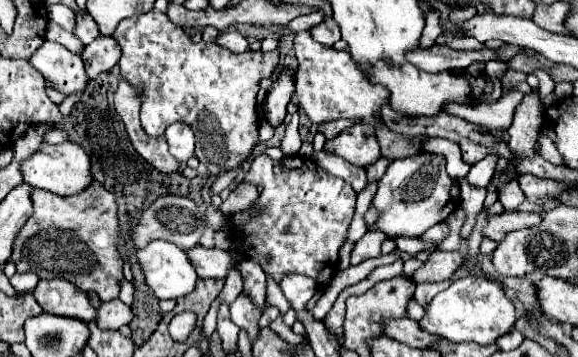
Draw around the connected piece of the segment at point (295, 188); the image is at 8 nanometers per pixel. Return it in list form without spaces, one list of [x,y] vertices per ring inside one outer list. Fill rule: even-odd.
[[[259,155],[253,159],[249,171],[241,183],[263,187],[257,201],[247,207],[253,215],[249,221],[235,225],[231,239],[243,257],[257,261],[265,275],[269,275],[277,285],[289,273],[301,273],[317,279],[330,279],[337,269],[339,249],[345,243],[347,227],[355,213],[353,187],[339,177],[323,171],[309,157],[283,157],[279,161],[269,155]],[[331,263],[331,267],[329,267]]]

